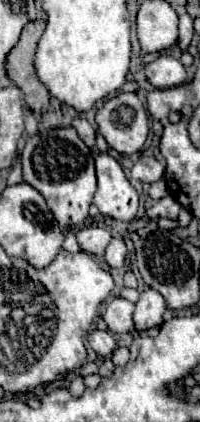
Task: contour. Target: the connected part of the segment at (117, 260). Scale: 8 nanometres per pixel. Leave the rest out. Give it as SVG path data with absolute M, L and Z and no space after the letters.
M113 238L105 250L105 262L111 268L123 268L125 262L125 254L127 254L127 246L121 238Z

